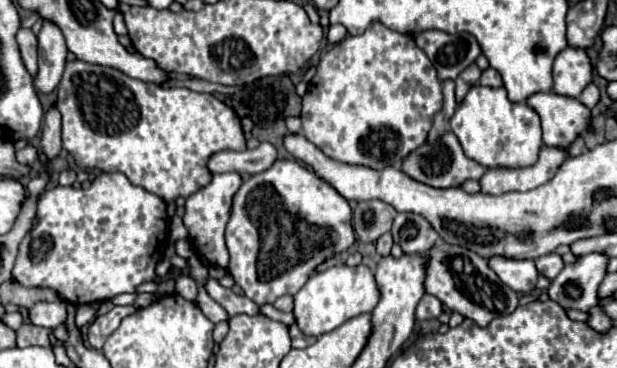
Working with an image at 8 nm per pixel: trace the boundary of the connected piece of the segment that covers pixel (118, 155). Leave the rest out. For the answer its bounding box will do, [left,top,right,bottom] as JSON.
[57,60,245,202]

